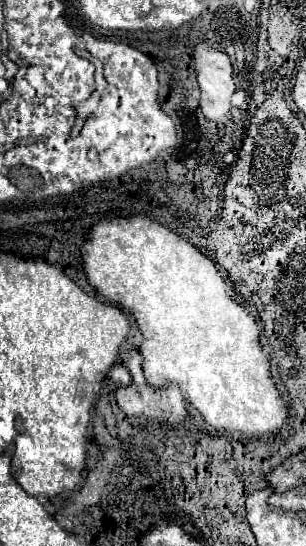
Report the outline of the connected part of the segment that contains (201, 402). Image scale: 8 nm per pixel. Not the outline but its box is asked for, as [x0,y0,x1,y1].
[81,217,289,439]

